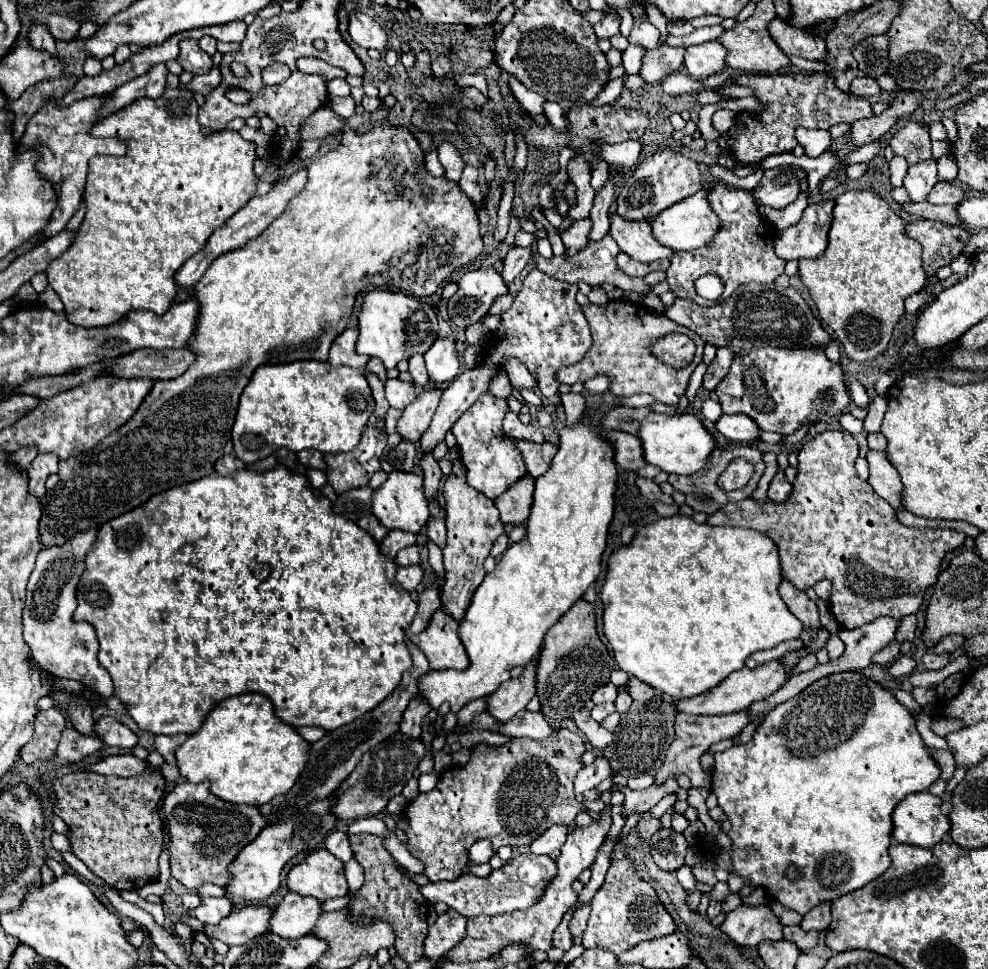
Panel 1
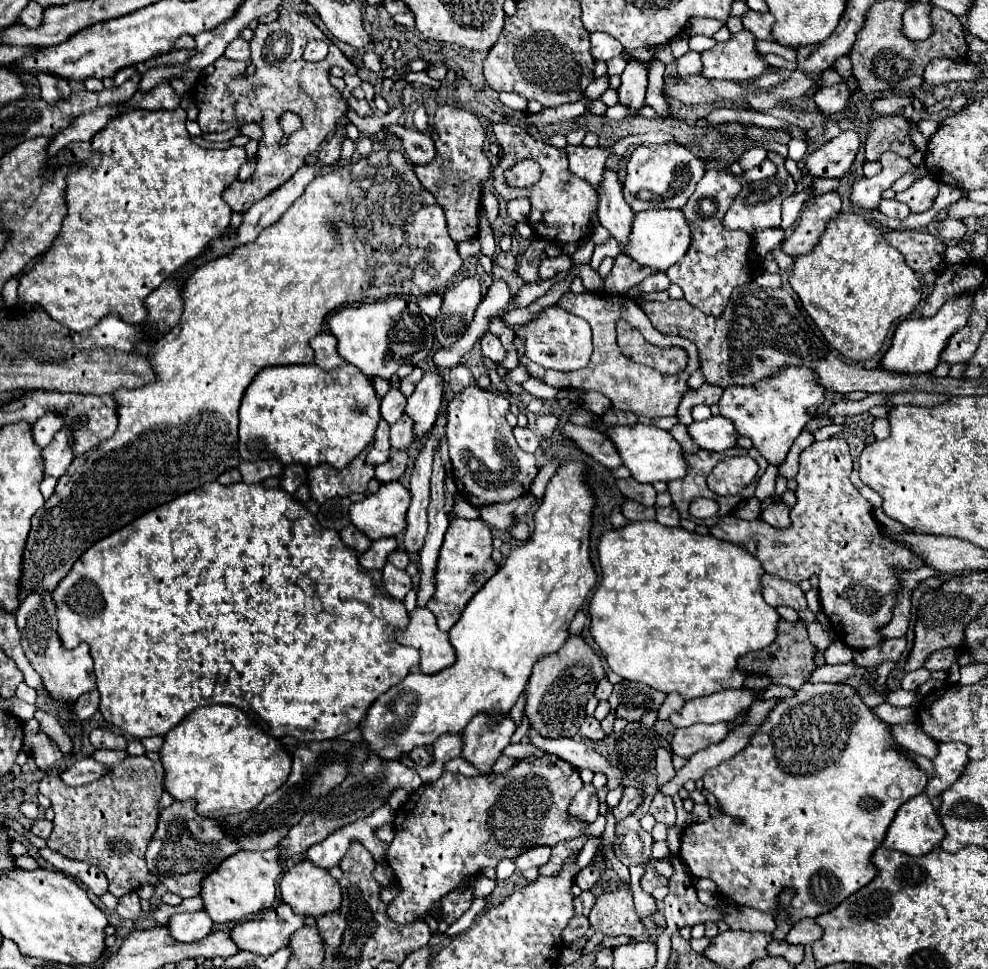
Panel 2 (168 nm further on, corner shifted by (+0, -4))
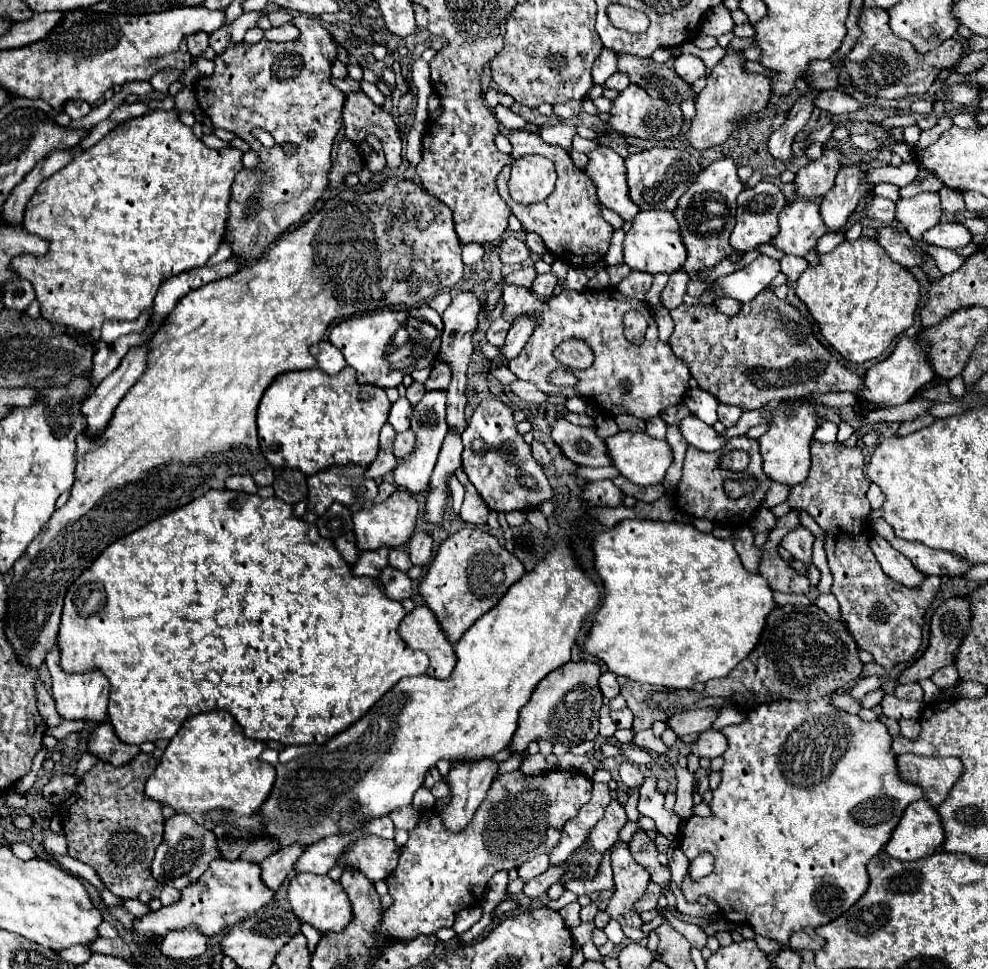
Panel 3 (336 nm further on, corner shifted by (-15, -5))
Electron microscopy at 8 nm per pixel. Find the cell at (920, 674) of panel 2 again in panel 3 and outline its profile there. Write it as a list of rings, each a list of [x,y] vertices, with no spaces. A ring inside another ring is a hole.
[[[909,682],[909,684],[899,684],[895,690],[897,698],[907,698],[907,700],[923,700],[923,688],[919,682]]]

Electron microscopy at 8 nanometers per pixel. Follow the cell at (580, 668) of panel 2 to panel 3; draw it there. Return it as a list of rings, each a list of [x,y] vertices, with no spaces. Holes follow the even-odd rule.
[[[591,660],[567,662],[543,678],[533,690],[531,700],[521,708],[519,728],[511,740],[515,752],[523,752],[531,740],[545,738],[549,742],[561,742],[565,746],[577,746],[581,742],[595,742],[599,732],[599,708],[603,706],[603,692],[599,688],[601,666]]]

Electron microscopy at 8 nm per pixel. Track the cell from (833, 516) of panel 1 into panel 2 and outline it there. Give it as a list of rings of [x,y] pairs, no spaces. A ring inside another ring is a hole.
[[[832,437],[826,441],[816,441],[814,445],[810,445],[800,453],[800,471],[796,475],[798,501],[790,513],[792,527],[784,531],[774,531],[762,521],[744,521],[740,517],[726,515],[714,527],[710,527],[710,533],[716,539],[722,541],[726,539],[730,543],[740,545],[744,551],[748,551],[762,563],[766,573],[772,573],[780,579],[796,583],[816,573],[820,579],[822,609],[826,617],[832,619],[830,625],[836,631],[836,637],[852,649],[868,649],[884,641],[880,637],[880,627],[884,627],[892,619],[892,603],[896,603],[896,593],[900,587],[895,570],[913,571],[922,567],[924,563],[908,547],[884,539],[884,535],[880,535],[880,525],[872,517],[872,507],[850,483],[850,473],[852,473],[852,455],[844,439]]]

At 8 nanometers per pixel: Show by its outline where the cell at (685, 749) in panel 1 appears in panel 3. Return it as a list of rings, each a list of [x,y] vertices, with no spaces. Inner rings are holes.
[[[707,730],[697,736],[697,740],[691,744],[691,752],[697,754],[699,758],[717,758],[723,756],[727,750],[727,738],[723,736],[721,730]]]

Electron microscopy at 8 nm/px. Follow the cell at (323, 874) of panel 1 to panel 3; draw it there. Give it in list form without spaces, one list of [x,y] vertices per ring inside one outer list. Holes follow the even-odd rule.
[[[297,874],[289,882],[289,902],[291,902],[291,908],[301,922],[307,922],[321,932],[327,932],[327,930],[341,932],[353,918],[351,902],[349,902],[347,892],[343,892],[343,886],[335,880],[331,880],[327,874],[325,876]]]

